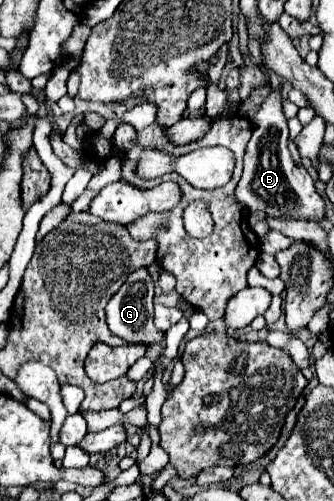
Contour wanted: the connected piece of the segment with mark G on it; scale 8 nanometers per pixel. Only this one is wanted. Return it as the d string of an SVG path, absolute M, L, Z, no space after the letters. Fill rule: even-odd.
M141 267L127 277L127 283L107 303L107 325L111 333L129 343L141 343L141 345L153 345L161 341L163 331L159 331L153 325L153 287L155 287L153 277L147 271L147 267Z

